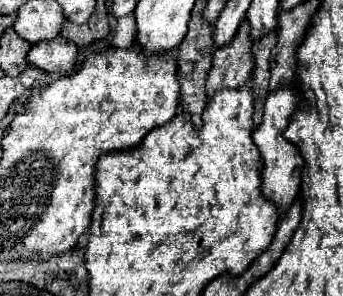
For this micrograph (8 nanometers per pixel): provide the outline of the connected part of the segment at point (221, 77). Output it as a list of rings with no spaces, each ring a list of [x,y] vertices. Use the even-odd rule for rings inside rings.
[[[244,19],[238,27],[238,33],[234,37],[234,41],[230,45],[222,45],[216,47],[214,51],[214,59],[212,59],[212,69],[206,81],[206,91],[212,95],[216,89],[220,87],[240,87],[246,81],[250,81],[250,73],[254,73],[254,55],[252,55],[252,37],[250,37],[250,23]]]

